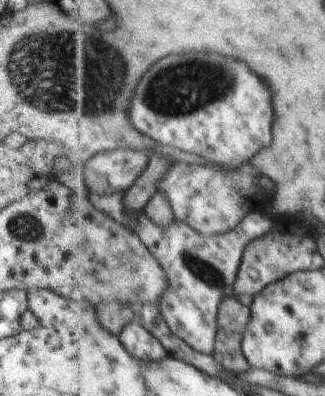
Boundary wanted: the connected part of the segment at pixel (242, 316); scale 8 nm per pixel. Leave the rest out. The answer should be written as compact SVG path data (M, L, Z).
M229 296L219 312L218 341L212 355L231 373L236 375L248 372L252 365L243 351L245 334L250 326L253 310L238 296Z

